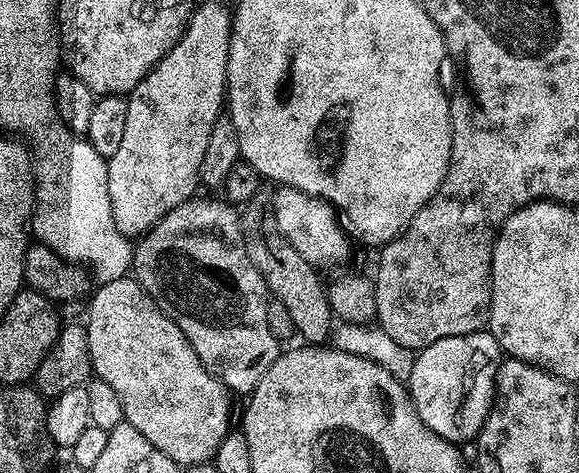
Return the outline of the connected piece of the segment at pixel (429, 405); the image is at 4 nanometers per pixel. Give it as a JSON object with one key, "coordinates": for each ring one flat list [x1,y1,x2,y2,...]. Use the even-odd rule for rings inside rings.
{"coordinates":[[488,330,466,336,439,338,414,355,411,376,407,380,409,397,415,410,435,434,444,440,472,441,481,433,497,391,497,369,503,363,499,342]]}

